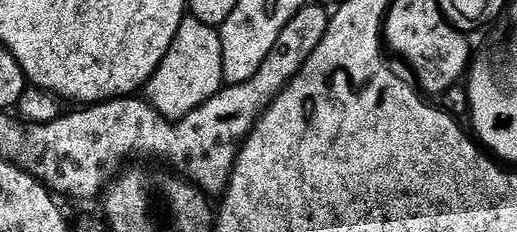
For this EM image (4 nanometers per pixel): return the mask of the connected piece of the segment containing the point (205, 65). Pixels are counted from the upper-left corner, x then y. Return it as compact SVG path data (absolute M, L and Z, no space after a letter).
M187 16L184 17L181 28L177 28L177 36L169 52L163 57L162 64L147 81L145 98L161 117L178 120L205 104L214 94L219 93L224 85L223 42L219 39L219 30Z

